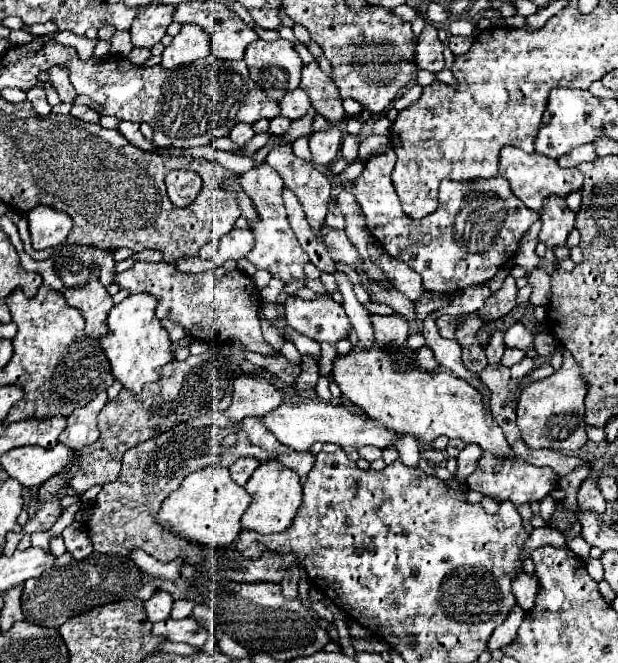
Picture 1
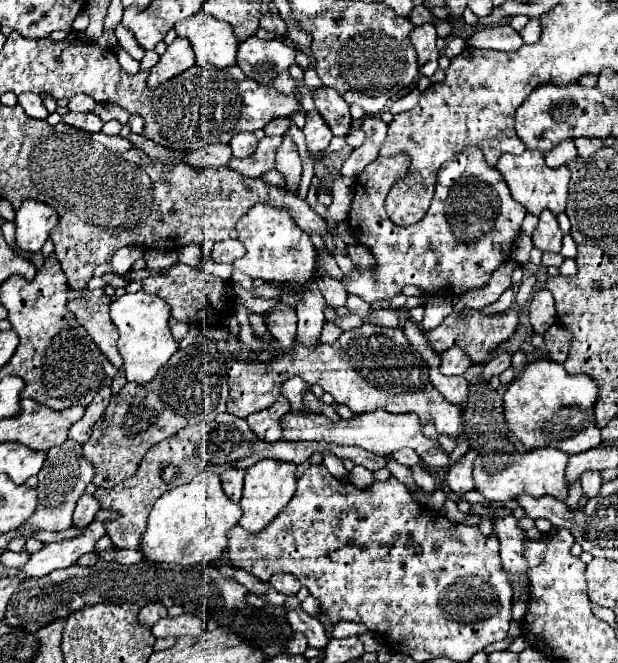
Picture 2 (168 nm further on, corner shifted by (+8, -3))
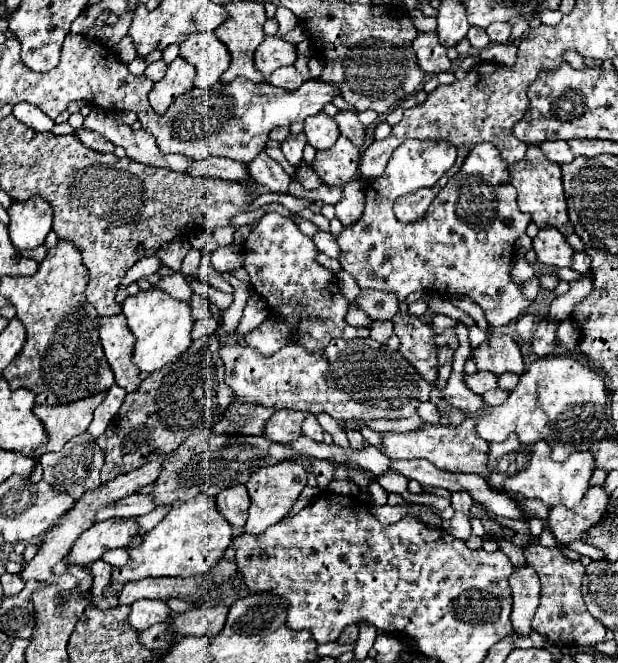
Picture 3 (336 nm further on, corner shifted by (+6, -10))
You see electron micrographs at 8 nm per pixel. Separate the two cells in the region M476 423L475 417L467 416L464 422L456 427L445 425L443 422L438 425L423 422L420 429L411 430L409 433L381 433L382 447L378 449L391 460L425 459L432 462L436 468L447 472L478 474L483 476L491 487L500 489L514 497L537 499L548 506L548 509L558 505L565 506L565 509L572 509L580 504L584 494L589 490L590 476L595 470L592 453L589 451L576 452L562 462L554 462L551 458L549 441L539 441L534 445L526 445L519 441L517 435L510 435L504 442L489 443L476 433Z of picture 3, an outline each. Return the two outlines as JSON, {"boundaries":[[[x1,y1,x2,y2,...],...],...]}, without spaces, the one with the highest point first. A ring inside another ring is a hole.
{"boundaries":[[[467,416,464,422,456,427,445,425,443,422,438,425,423,422,420,429,411,430,409,433,381,433,382,447,378,449,391,460,425,459,440,470,478,474,486,479,489,476,489,442,478,436,476,423,475,417]],[[510,435,504,442,489,443,487,467,488,485,514,497,537,499,548,509,558,505,565,506,565,509,578,506,589,490,590,476,595,470,594,458,589,451,576,452,562,462,554,462,549,441,526,445,519,441,517,435]]]}

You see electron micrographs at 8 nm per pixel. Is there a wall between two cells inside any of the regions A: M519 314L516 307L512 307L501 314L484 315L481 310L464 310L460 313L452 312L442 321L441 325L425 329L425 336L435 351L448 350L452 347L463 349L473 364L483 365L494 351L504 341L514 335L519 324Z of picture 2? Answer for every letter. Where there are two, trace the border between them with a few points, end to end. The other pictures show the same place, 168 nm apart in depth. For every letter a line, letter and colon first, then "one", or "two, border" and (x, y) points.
A: one

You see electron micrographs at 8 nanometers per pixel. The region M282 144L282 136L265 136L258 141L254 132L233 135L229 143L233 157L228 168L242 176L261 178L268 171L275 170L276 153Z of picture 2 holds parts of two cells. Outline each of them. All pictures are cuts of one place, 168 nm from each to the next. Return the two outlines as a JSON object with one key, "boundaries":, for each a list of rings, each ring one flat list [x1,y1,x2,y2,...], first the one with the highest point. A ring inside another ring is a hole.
{"boundaries":[[[243,132,233,135,229,143,232,154,236,158,249,158,257,150,258,139,254,132]],[[265,136,260,139,256,152,249,158,232,157,228,168,242,176,261,178,268,171,275,170,276,153,282,144,282,136]]]}

